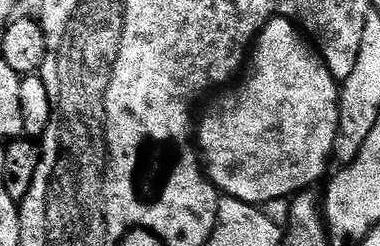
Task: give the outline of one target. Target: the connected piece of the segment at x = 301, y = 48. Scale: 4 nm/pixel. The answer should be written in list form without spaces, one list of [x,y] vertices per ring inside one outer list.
[[[270,19],[255,36],[245,70],[238,82],[227,90],[231,89],[197,123],[197,151],[207,178],[224,196],[252,205],[264,205],[274,199],[286,200],[310,188],[311,179],[303,174],[321,170],[327,159],[332,158],[340,84],[331,76],[323,63],[323,56],[312,46],[306,34],[289,19]]]

